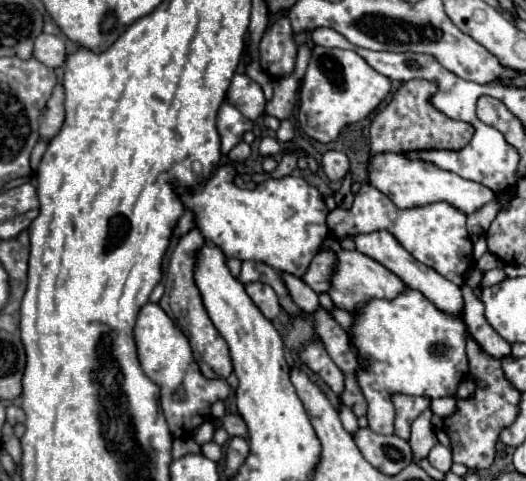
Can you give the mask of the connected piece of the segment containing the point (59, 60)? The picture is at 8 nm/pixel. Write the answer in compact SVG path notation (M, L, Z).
M40 33L36 43L34 43L34 57L56 69L56 67L62 67L64 61L66 61L66 43L62 37L56 37L56 35L46 35L46 33Z

